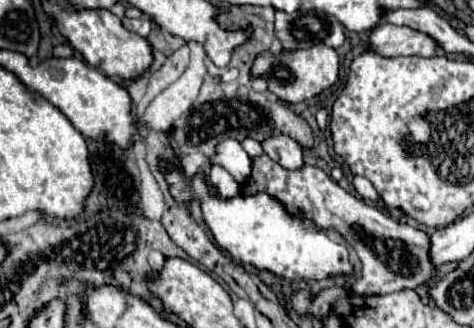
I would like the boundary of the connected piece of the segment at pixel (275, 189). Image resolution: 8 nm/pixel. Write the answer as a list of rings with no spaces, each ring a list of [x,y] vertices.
[[[261,154],[253,158],[251,178],[241,184],[241,194],[271,194],[279,198],[291,214],[307,214],[319,230],[333,230],[339,234],[349,248],[353,248],[361,260],[361,276],[351,286],[351,292],[357,296],[383,296],[397,290],[417,288],[421,284],[431,284],[435,278],[435,266],[429,260],[429,236],[413,226],[401,224],[381,210],[367,206],[361,198],[345,192],[337,182],[333,182],[321,168],[303,164],[299,170],[287,170],[275,160]]]

